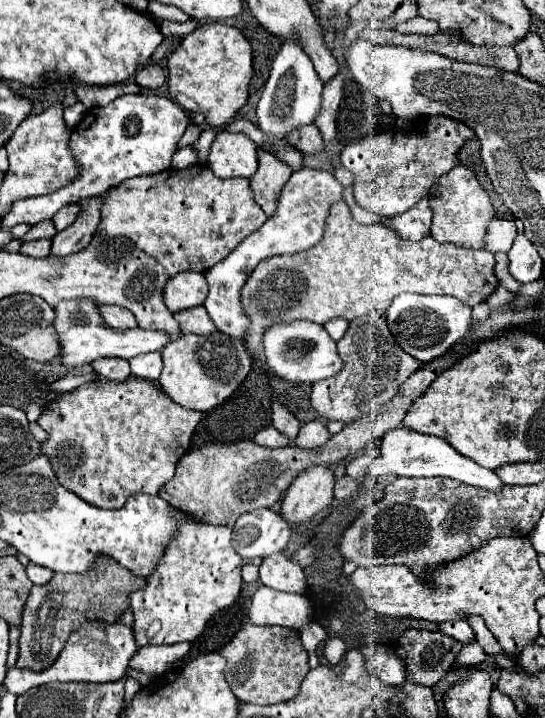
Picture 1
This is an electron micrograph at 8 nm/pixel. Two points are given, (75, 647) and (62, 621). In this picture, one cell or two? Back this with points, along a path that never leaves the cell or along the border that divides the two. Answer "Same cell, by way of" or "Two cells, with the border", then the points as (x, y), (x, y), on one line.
Two cells, with the border (15, 667), (33, 670), (34, 672), (43, 672), (56, 662), (69, 637), (85, 623), (98, 621), (107, 624), (118, 621)

